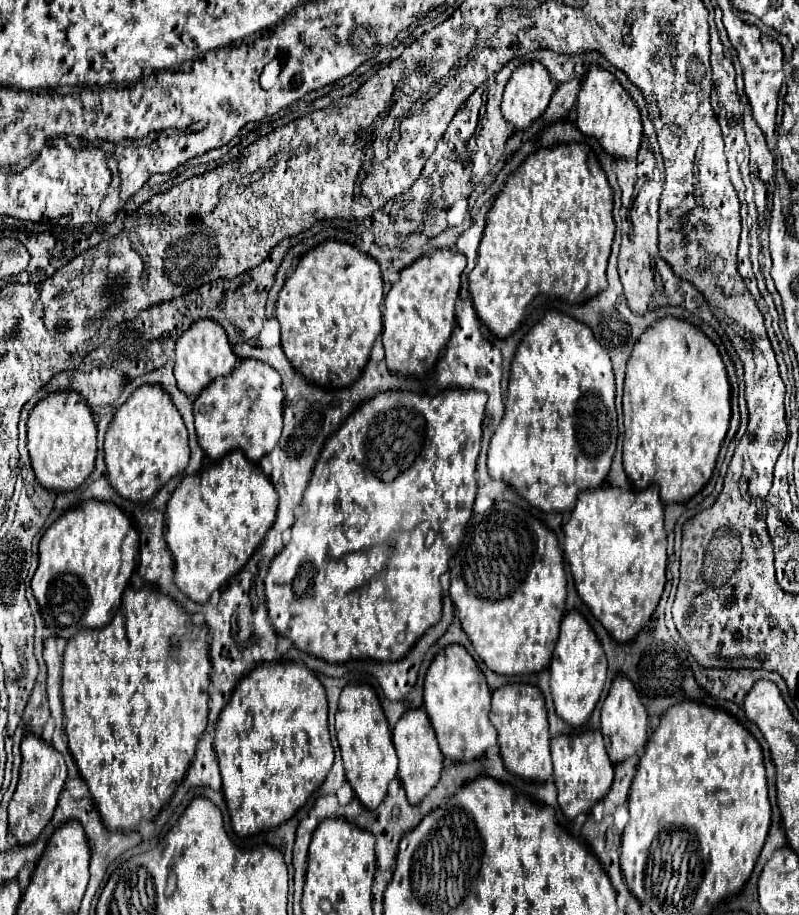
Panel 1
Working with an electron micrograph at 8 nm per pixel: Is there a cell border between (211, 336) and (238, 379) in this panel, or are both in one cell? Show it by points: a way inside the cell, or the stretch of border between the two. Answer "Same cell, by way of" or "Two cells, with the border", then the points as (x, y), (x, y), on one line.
Two cells, with the border (194, 400), (196, 400), (200, 396), (200, 393), (208, 385), (210, 385), (212, 381), (215, 381), (218, 377), (229, 375), (237, 367), (239, 360)

